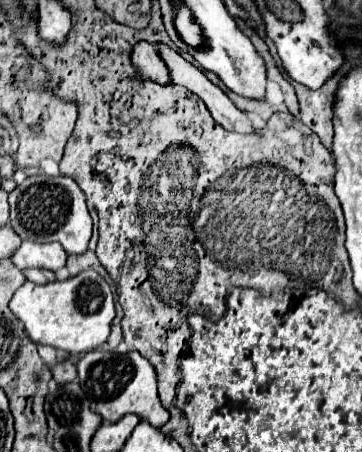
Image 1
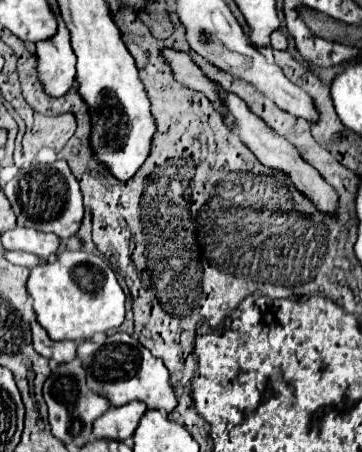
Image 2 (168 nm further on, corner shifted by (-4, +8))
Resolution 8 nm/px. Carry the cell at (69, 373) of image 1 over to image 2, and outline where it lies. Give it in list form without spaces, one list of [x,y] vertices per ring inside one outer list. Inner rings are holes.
[[[31,318],[31,332],[33,332],[33,348],[41,356],[45,356],[45,358],[49,358],[49,360],[53,360],[57,364],[63,364],[63,362],[69,362],[69,360],[75,358],[77,344],[73,340],[53,342],[35,318]]]

